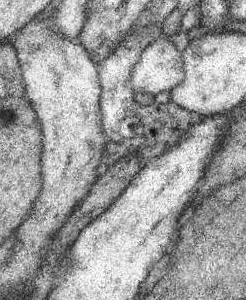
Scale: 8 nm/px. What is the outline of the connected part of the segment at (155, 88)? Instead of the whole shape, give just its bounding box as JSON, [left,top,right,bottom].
[133,36,186,96]

